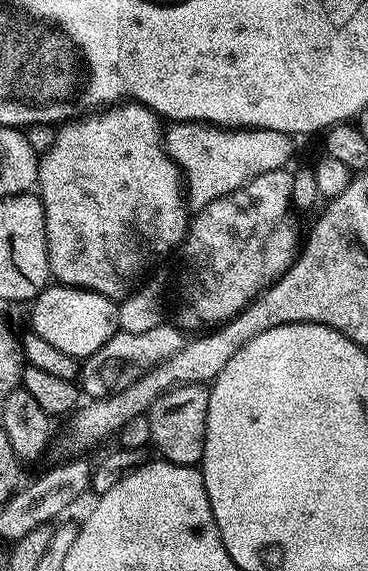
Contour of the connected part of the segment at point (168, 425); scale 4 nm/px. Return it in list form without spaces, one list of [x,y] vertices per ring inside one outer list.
[[[182,383],[162,392],[147,409],[150,421],[151,446],[161,451],[169,463],[186,465],[199,464],[204,458],[204,434],[208,416],[209,388],[202,383]]]

